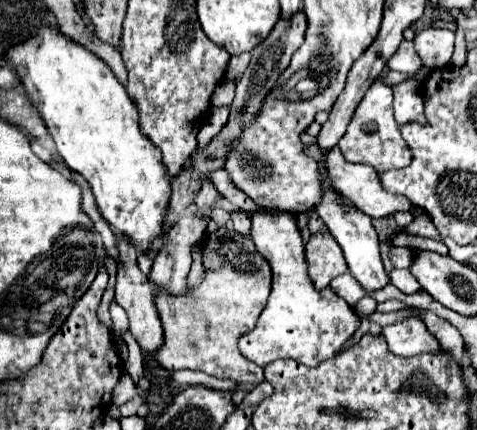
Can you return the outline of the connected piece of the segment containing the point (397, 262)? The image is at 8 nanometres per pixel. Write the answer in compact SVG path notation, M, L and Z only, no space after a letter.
M391 248L389 258L395 268L411 268L413 264L413 250L411 248Z

